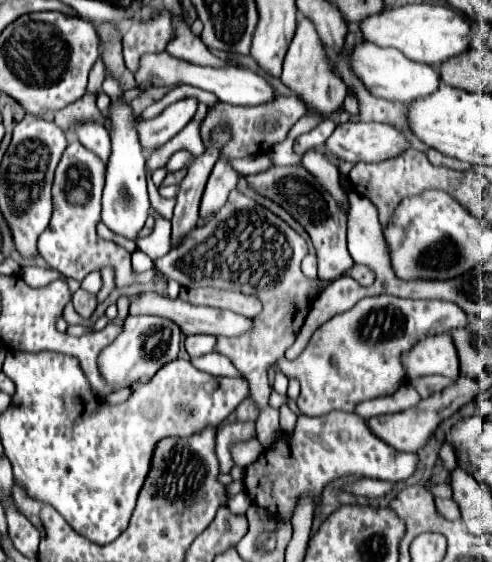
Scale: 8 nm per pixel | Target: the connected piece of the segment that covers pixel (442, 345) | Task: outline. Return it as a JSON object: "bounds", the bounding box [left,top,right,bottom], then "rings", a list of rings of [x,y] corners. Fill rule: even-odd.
{"bounds":[401,334,459,384],"rings":[[[449,334],[419,340],[409,352],[405,352],[405,356],[401,356],[401,362],[405,364],[407,372],[405,384],[427,374],[441,374],[453,380],[459,376],[459,358]]]}

